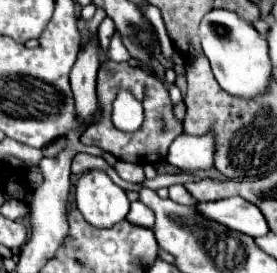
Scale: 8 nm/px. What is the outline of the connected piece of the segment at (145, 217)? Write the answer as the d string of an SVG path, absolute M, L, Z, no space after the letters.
M136 200L136 202L132 202L126 220L136 226L142 226L142 228L152 228L154 226L154 212L148 206L144 206L140 200Z

